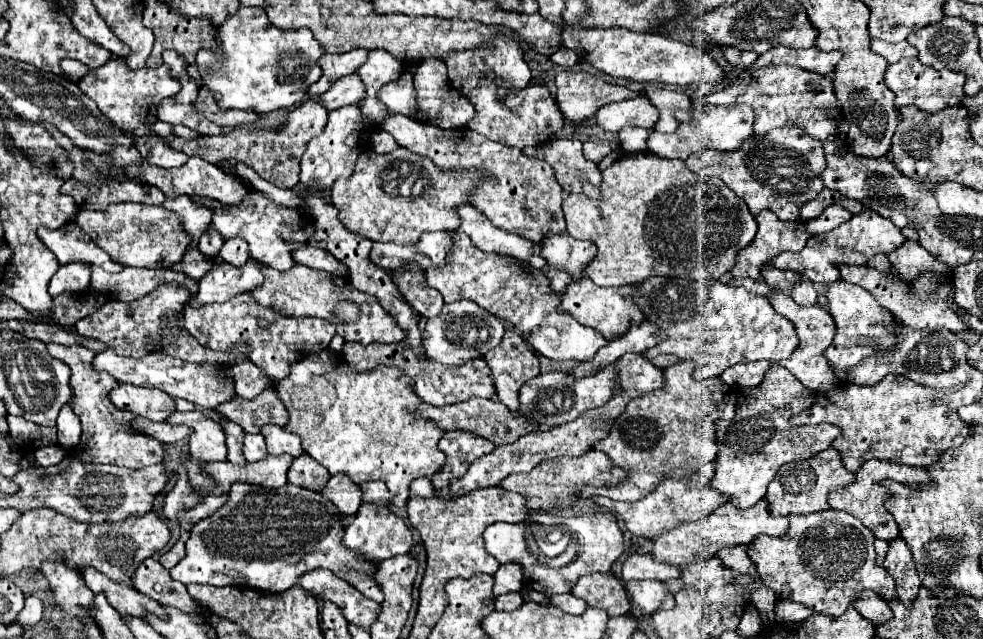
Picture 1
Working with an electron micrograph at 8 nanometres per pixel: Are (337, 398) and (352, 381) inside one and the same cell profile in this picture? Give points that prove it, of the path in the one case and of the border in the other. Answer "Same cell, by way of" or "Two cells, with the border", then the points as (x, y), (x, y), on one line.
Same cell, by way of (351, 400)

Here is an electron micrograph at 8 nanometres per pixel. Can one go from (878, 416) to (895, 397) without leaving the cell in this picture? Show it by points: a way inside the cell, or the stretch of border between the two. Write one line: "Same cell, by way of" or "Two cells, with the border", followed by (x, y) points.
Same cell, by way of (880, 403)

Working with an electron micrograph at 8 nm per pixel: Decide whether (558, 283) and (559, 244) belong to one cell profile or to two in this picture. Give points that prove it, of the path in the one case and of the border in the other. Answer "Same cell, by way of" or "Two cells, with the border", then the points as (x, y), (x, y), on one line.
Two cells, with the border (547, 263), (551, 264), (552, 266), (558, 267), (559, 269), (564, 269), (566, 270), (566, 272), (572, 274), (573, 281)

